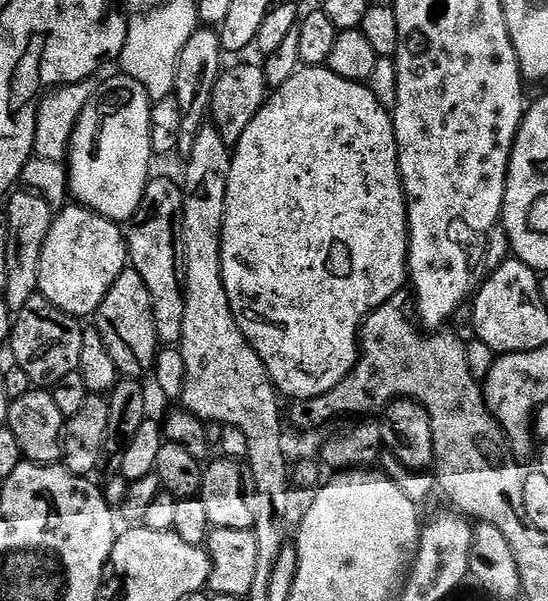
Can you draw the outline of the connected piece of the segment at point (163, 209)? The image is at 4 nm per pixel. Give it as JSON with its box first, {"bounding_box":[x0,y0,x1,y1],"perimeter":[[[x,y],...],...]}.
{"bounding_box":[125,177,183,343],"perimeter":[[[152,177],[143,190],[143,199],[125,230],[130,269],[136,270],[145,282],[151,297],[151,309],[158,341],[178,343],[183,323],[183,291],[181,278],[175,269],[175,231],[183,205],[181,186],[171,178]]]}

